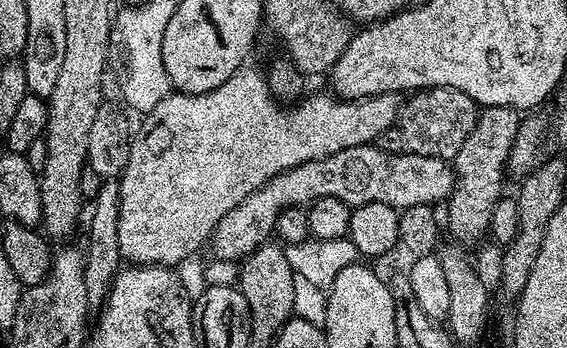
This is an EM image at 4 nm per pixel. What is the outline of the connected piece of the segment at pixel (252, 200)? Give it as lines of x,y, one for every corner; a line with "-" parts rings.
375,143
349,147
345,151
337,151
337,155
329,155
316,161
301,163
297,167
287,169
281,175
269,179
267,185
250,193
240,205
235,207
233,211
229,211
229,215
225,215
225,219
221,219
221,223
217,223
209,242
209,249
212,249
212,254
221,260
242,262
244,257
249,256
254,249
258,249
274,234
277,215
281,215
283,209
306,207
312,201
322,197
336,197
352,207
365,203
389,203
389,207
402,211
418,205
431,205
436,203
435,201
446,202
451,192
455,190
455,171
448,162
406,151
390,153
387,149
378,149
379,147

